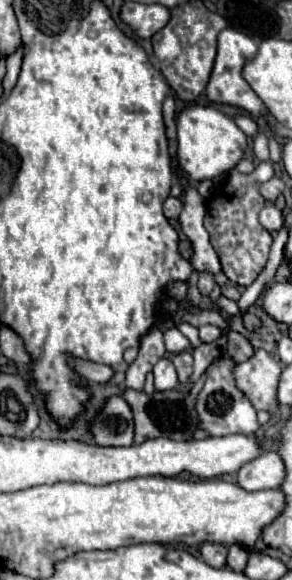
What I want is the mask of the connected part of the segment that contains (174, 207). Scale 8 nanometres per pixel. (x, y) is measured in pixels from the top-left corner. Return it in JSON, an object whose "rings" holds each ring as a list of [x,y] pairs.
{"rings":[[[169,196],[169,198],[165,200],[165,204],[163,204],[163,214],[165,214],[167,218],[179,218],[181,210],[183,210],[183,202],[181,202],[179,198]]]}

